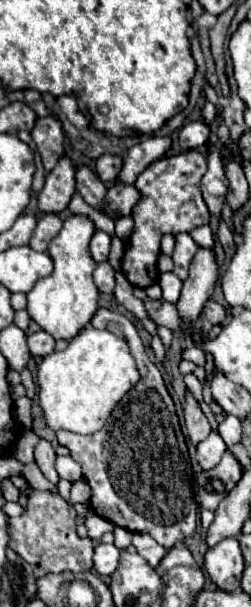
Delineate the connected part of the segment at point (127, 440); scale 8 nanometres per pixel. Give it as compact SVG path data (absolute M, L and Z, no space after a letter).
M100 308L94 314L90 324L98 330L108 330L108 332L112 332L118 338L128 342L130 352L136 360L136 368L140 372L140 380L124 396L124 400L112 410L112 414L106 420L102 430L98 430L96 434L90 434L90 436L80 436L80 434L74 434L68 430L60 430L60 432L56 432L58 442L62 446L66 446L70 450L70 456L82 466L84 478L92 486L90 506L96 514L104 516L112 524L122 526L130 532L150 534L164 548L172 548L176 542L186 540L194 532L196 508L198 508L194 502L194 494L192 494L192 472L188 472L188 470L192 470L190 456L186 450L184 436L180 432L180 422L178 422L178 416L174 410L174 402L172 402L172 398L164 386L160 370L148 360L144 346L142 346L142 340L138 336L134 324L128 318L124 318L120 312Z

